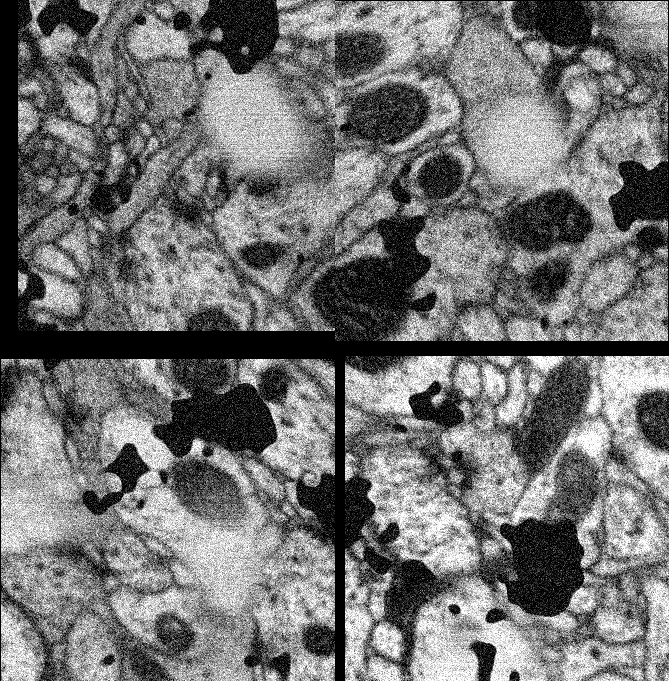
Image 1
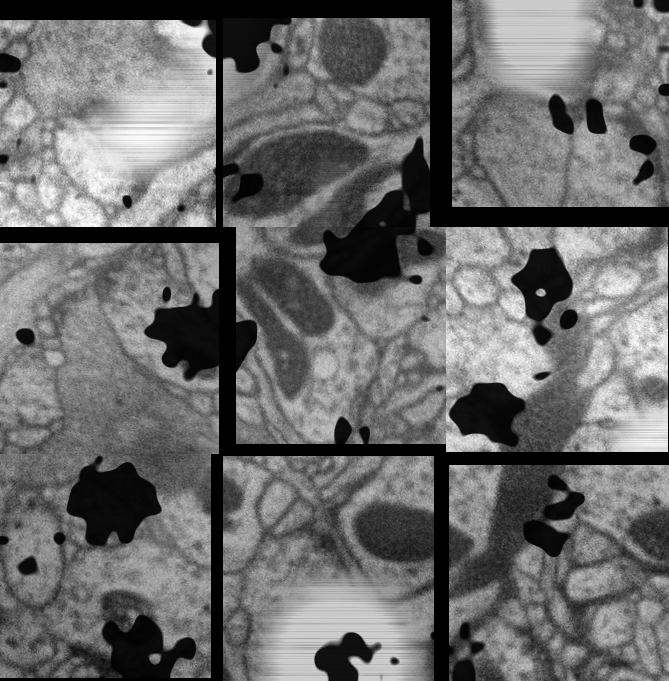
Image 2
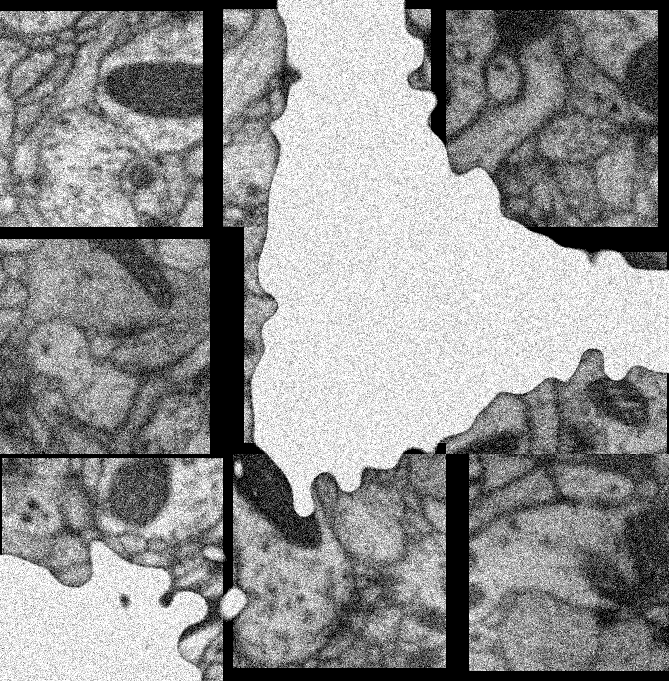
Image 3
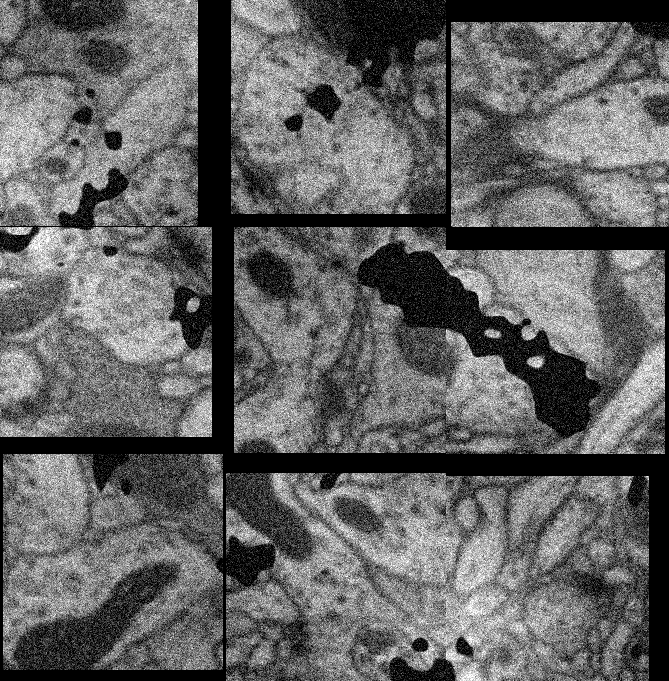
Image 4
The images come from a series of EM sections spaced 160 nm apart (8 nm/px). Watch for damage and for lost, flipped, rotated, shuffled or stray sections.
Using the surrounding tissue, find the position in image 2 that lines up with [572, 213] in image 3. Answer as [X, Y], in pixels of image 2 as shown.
[576, 643]

